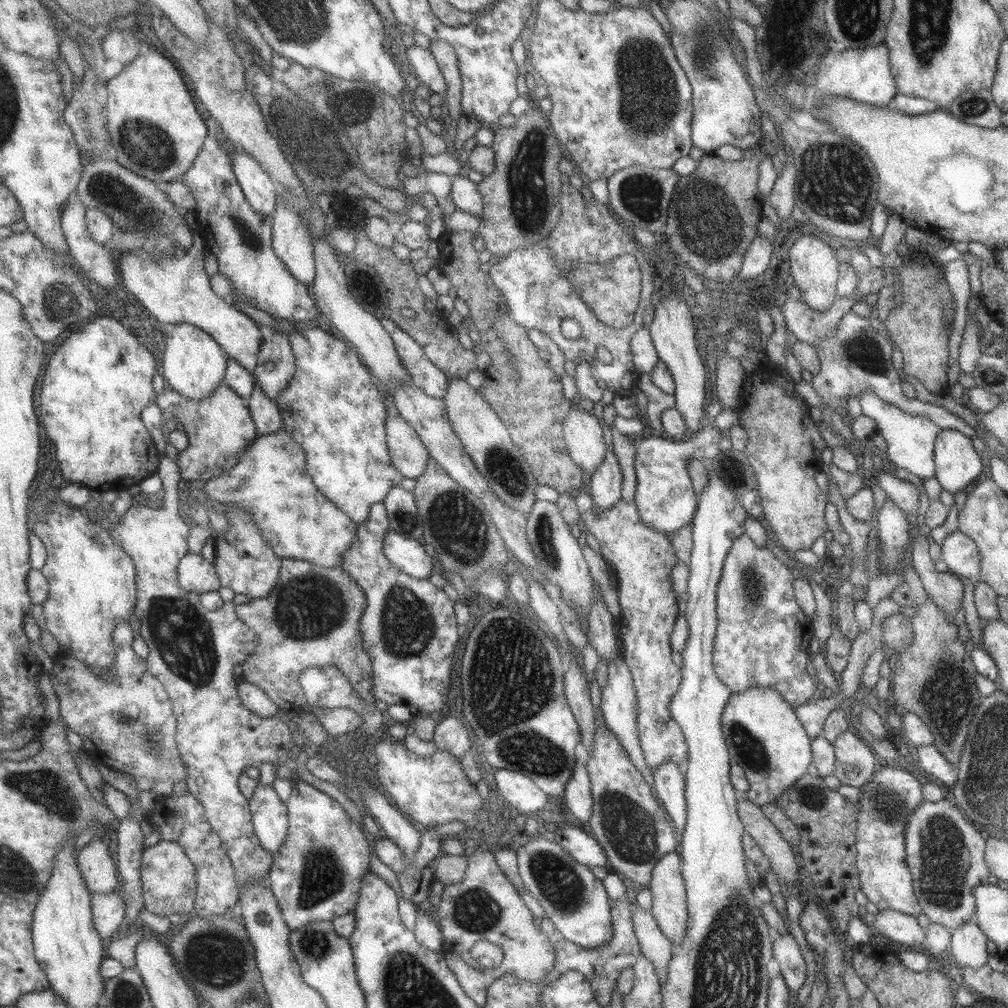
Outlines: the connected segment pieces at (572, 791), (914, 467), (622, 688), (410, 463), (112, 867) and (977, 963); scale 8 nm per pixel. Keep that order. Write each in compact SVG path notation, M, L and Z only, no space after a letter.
M578 761L575 775L567 784L564 800L580 825L586 828L592 814L592 795L585 762Z
M863 390L858 399L861 415L873 420L876 425L875 433L881 434L886 442L886 450L883 452L885 459L920 479L933 478L935 476L933 449L935 437L940 431L939 426L920 415L905 415L905 412L899 411L899 408L892 404L887 404L873 392Z
M621 656L615 657L606 667L607 681L603 688L601 688L600 693L600 719L613 732L613 735L617 736L617 739L622 744L622 748L626 750L626 754L632 760L632 764L636 766L636 770L642 775L644 782L651 788L651 792L655 792L653 774L646 768L641 753L642 749L639 747L639 734L637 734L637 700L634 694L629 668L627 668L627 664L623 662Z
M392 399L388 400L387 406L389 417L386 428L393 464L404 478L416 480L427 470L431 453L415 428L400 416Z
M91 840L78 854L78 864L93 894L112 894L119 888L118 863L113 860L109 843Z
M967 920L950 932L947 948L951 951L957 972L965 967L978 969L987 964L985 942L987 937L975 922Z

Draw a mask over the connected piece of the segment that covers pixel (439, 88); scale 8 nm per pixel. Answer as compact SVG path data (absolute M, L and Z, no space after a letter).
M414 44L407 49L407 55L419 83L447 99L448 82L433 52Z

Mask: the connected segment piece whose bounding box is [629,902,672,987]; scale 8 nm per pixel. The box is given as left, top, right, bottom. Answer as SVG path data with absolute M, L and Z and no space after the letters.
M629 902L629 912L632 916L632 929L639 940L640 954L653 963L655 974L659 977L661 987L665 985L667 963L671 959L671 941L659 930L650 912L642 909L637 903Z

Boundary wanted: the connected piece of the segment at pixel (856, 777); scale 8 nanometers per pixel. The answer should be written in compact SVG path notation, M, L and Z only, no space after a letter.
M849 729L839 734L832 743L834 772L840 784L859 787L872 778L875 756L860 736Z

